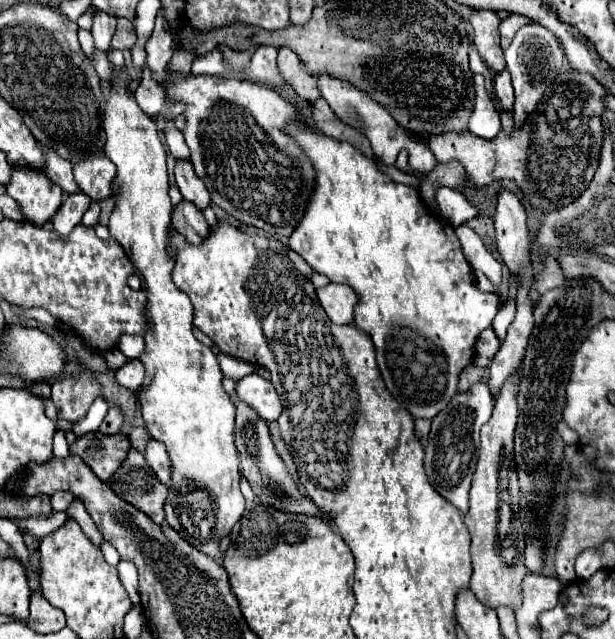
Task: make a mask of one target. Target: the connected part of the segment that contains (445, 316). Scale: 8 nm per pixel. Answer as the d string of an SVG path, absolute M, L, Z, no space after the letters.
M296 121L296 127L290 127L290 133L294 133L294 139L296 143L304 149L304 153L312 159L314 163L314 169L316 169L316 189L310 197L310 203L308 203L308 209L306 209L306 215L302 217L300 225L296 227L296 231L290 235L290 249L294 249L316 273L322 273L326 275L332 283L346 283L350 285L356 295L358 295L358 303L354 307L354 325L364 331L366 335L370 335L374 347L376 347L376 359L378 359L378 367L380 367L380 373L382 373L382 379L386 383L386 389L390 391L390 395L400 403L404 405L404 409L416 419L416 417L422 417L422 419L434 419L442 409L446 409L446 405L452 401L454 395L458 395L458 375L460 371L472 363L472 351L474 351L474 343L476 343L476 337L480 335L480 331L484 331L486 327L492 325L492 319L496 317L498 313L498 297L494 293L484 293L480 291L474 281L472 281L472 267L470 263L466 261L464 253L462 253L462 247L460 247L460 241L452 229L452 225L436 215L430 215L426 205L420 201L418 197L418 191L410 185L404 185L404 183L396 183L392 181L388 175L380 173L376 163L368 157L364 157L358 149L354 149L350 143L338 143L336 139L332 137L326 137L322 133L316 133L312 127L304 125L304 127L298 127L298 121Z

